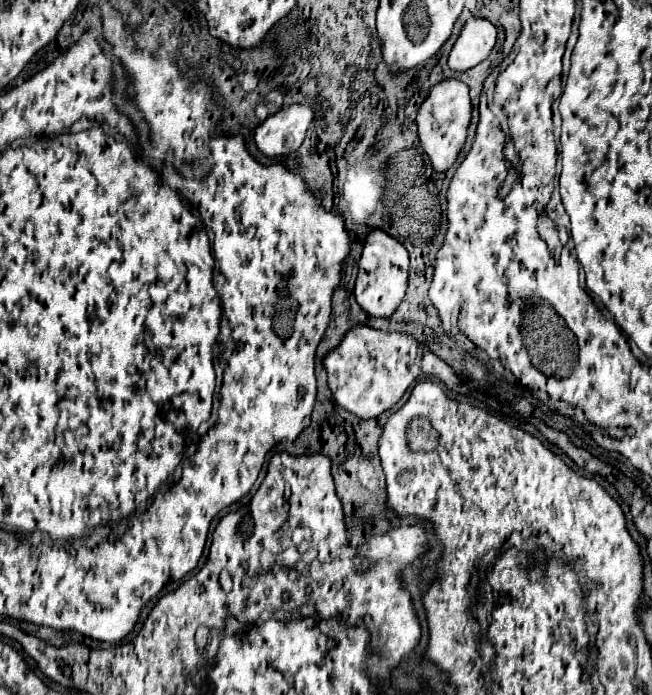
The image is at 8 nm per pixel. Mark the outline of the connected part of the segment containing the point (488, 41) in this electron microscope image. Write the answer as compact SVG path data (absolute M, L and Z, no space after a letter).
M470 17L450 51L448 65L452 71L466 71L484 61L496 45L496 27L484 17Z

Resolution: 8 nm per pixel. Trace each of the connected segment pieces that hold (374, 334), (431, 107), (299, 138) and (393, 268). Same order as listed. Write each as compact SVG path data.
M356 323L344 335L342 343L324 357L324 367L328 371L328 385L334 401L362 419L372 419L400 401L410 383L420 377L422 361L424 369L430 369L430 375L444 381L452 391L458 389L460 379L456 371L422 347L416 337L408 333L384 333L364 323Z
M442 79L436 85L428 89L428 97L420 103L418 109L418 135L424 151L428 153L434 169L438 173L448 171L448 167L456 161L462 143L466 141L468 135L468 125L470 125L470 97L468 97L468 85L458 81L458 79Z
M308 105L282 107L254 131L258 149L269 157L279 157L296 152L306 137L312 123L312 109Z
M378 227L370 229L358 263L358 277L354 287L356 301L362 305L364 311L368 311L368 315L390 317L398 309L408 285L408 267L410 267L408 251L402 245L402 241L394 239L384 229L378 229Z

